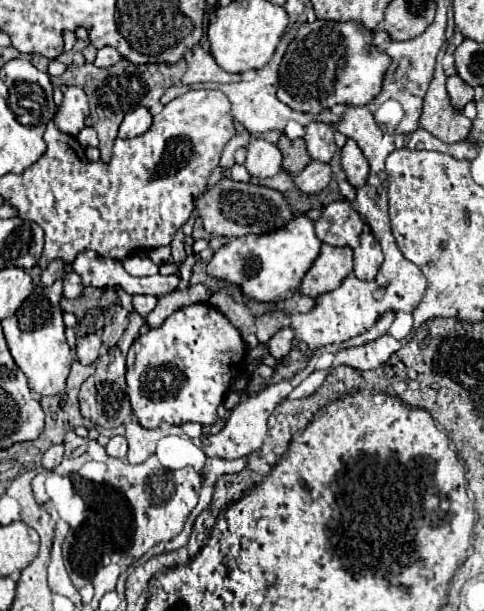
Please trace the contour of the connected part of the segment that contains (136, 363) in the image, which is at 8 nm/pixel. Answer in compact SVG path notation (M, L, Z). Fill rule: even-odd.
M192 304L174 312L160 328L152 328L146 336L138 336L128 352L128 398L132 402L132 412L144 428L158 428L160 424L214 424L218 420L216 408L228 388L230 378L244 374L246 346L240 332L230 324L230 320L220 314L214 306Z

